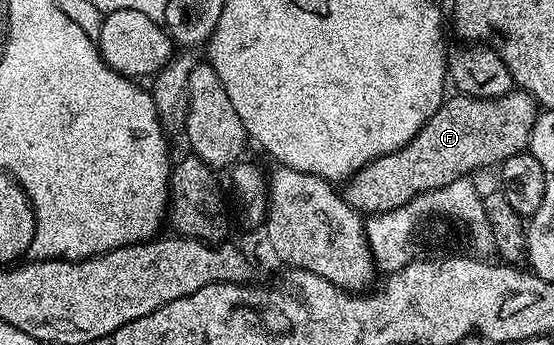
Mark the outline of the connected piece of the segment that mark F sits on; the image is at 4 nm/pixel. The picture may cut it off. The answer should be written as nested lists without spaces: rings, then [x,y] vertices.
[[[513,88],[501,98],[455,97],[445,100],[403,149],[376,158],[347,179],[342,193],[355,210],[364,216],[390,212],[419,194],[450,186],[458,176],[471,175],[471,170],[496,166],[528,150],[538,105],[525,90]]]

